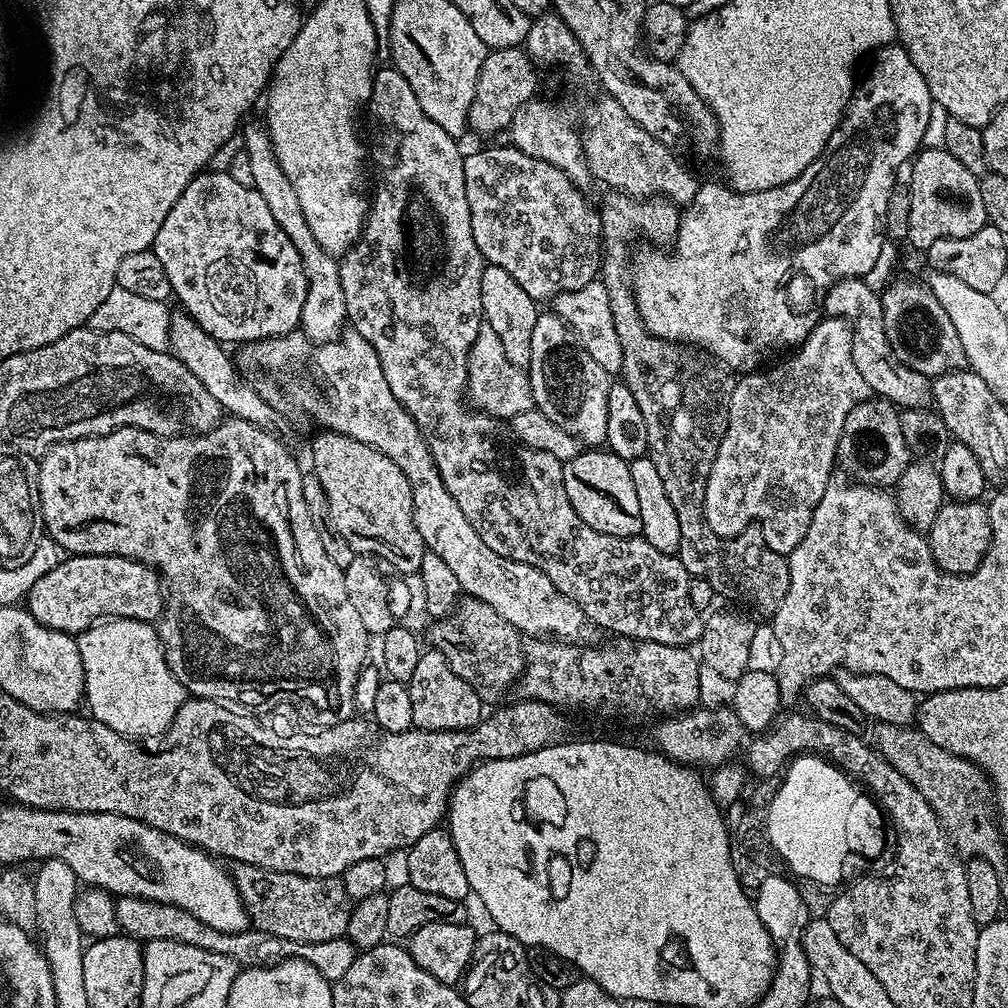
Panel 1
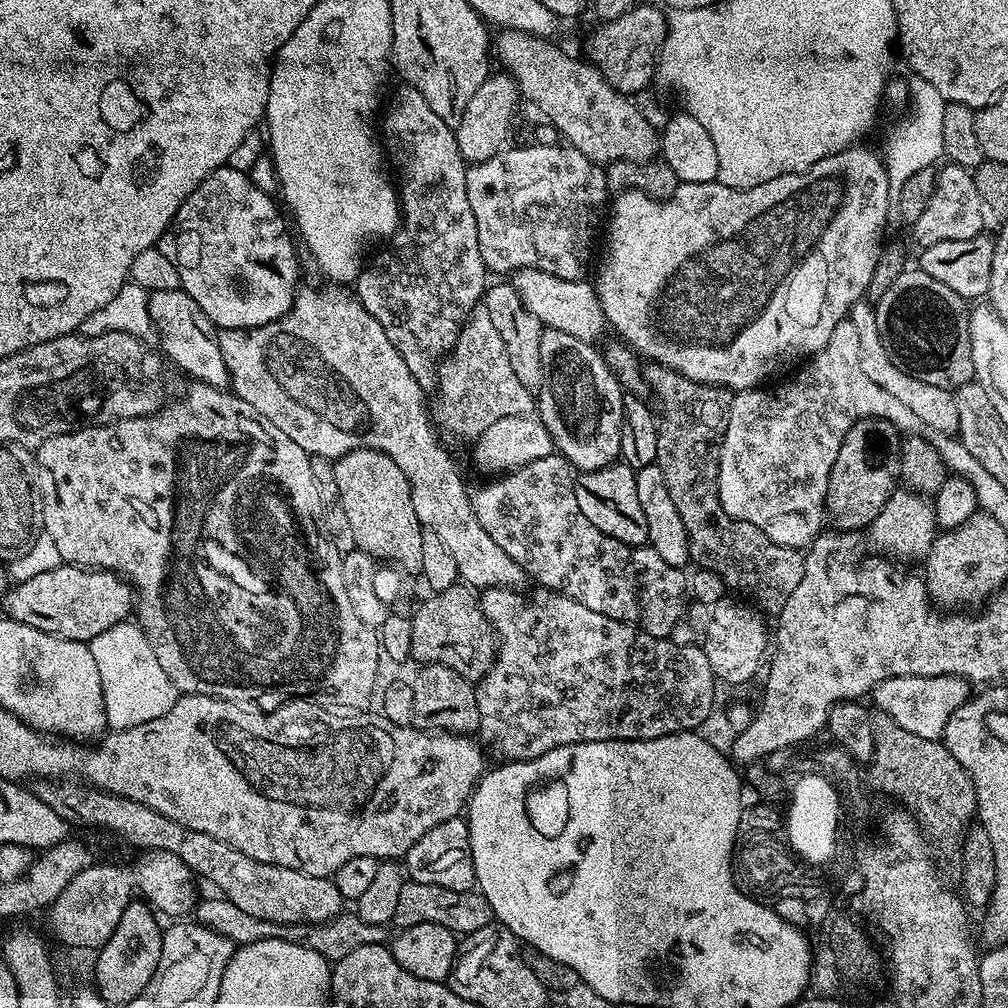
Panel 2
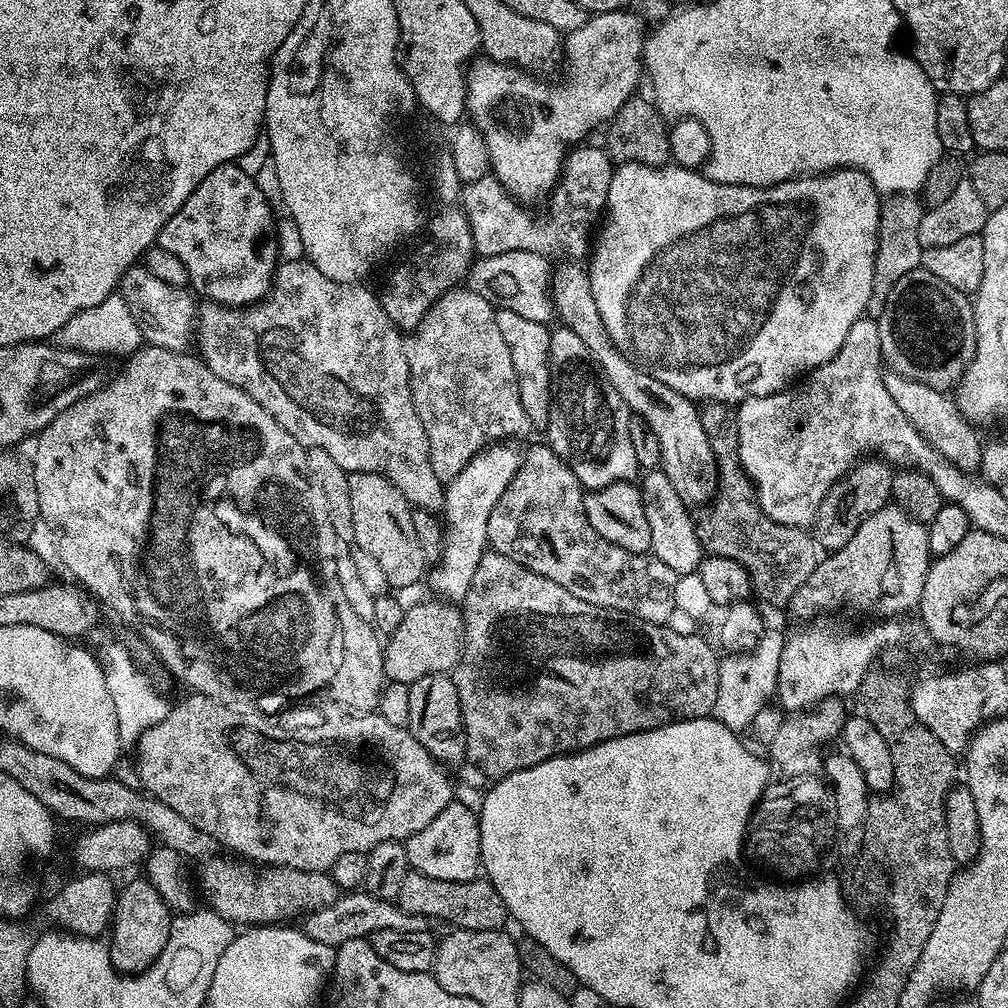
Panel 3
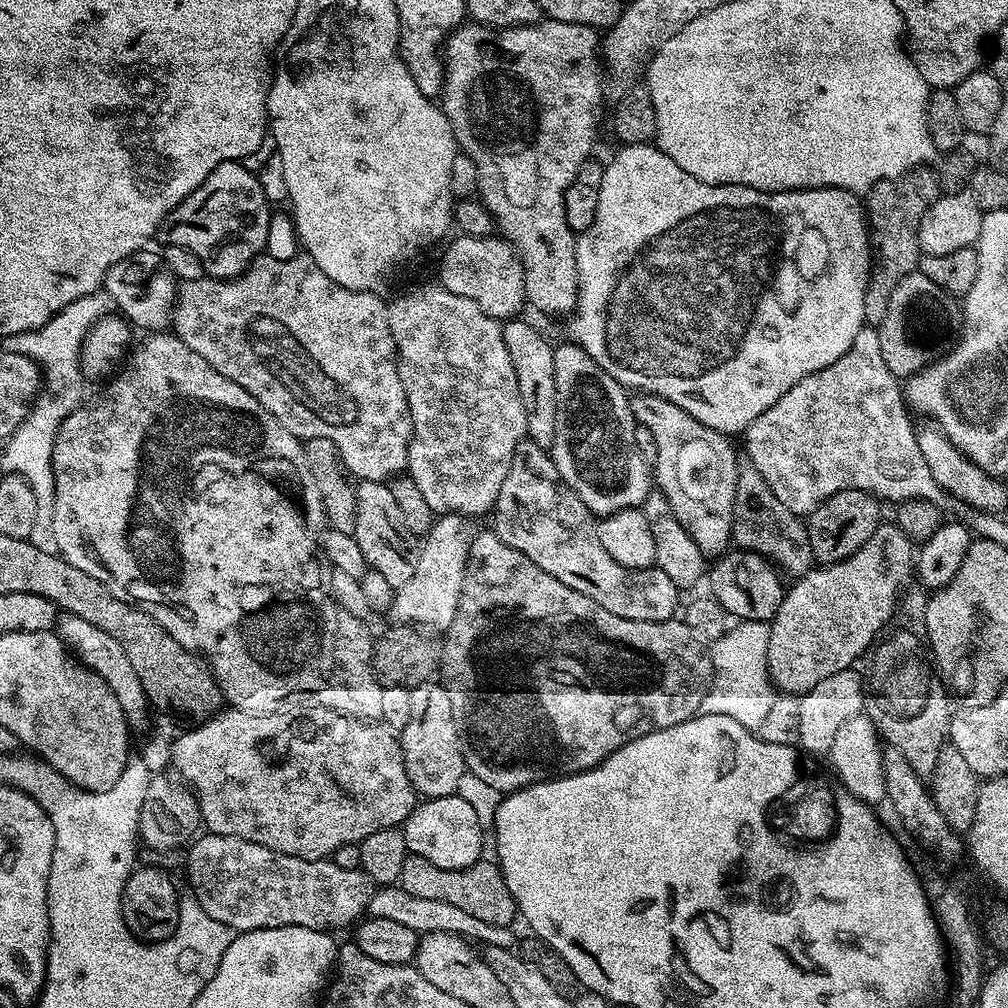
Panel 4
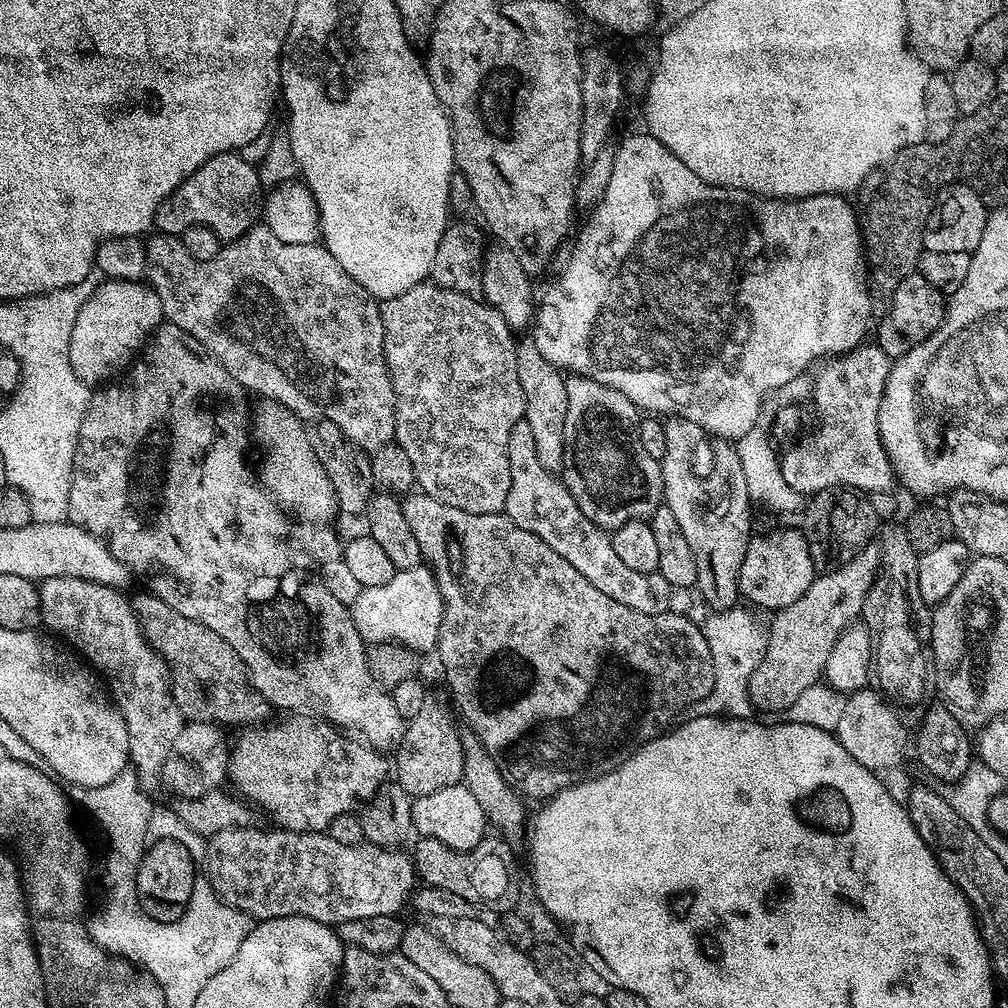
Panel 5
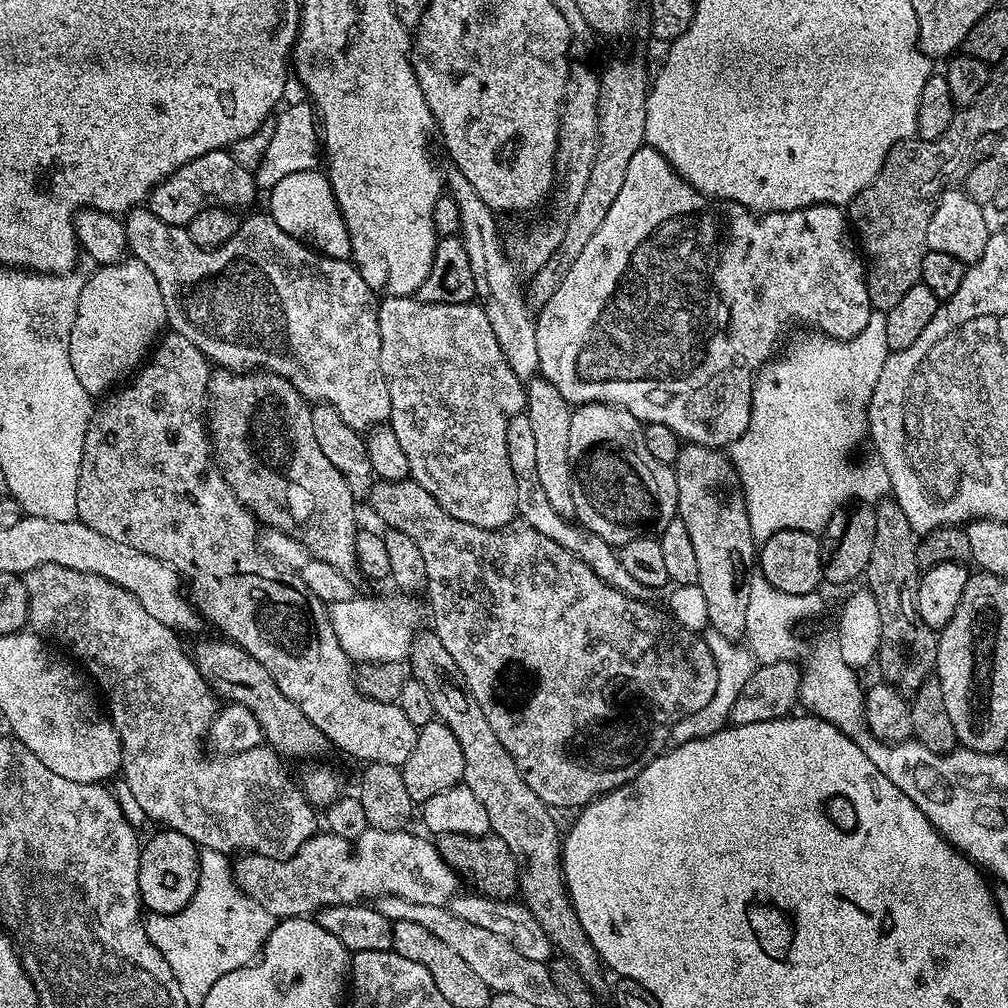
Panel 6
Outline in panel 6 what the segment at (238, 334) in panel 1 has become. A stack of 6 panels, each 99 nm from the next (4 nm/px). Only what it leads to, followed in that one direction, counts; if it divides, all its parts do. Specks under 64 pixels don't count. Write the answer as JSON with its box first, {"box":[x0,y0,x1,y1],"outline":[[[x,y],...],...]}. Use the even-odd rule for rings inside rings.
{"box":[146,151,258,226],"outline":[[[231,151],[207,152],[170,174],[152,189],[146,206],[167,224],[187,226],[204,208],[244,208],[258,194],[255,175],[234,159]]]}

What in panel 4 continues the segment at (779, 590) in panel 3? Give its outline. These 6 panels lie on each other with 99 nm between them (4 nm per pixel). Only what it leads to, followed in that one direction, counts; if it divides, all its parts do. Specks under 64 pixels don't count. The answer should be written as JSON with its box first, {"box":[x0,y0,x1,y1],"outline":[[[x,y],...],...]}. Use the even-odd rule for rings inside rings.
{"box":[731,466,814,578],"outline":[[[751,466],[741,467],[736,473],[731,543],[737,549],[757,552],[771,560],[781,573],[789,572],[792,578],[805,576],[814,567],[807,523],[774,498],[774,490],[766,486],[766,478]]]}

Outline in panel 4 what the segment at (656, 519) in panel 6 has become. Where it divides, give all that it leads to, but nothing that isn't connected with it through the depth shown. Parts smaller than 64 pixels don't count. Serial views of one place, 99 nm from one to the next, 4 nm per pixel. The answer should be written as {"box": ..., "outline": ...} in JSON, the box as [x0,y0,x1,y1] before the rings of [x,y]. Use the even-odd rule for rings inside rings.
{"box":[550,342,654,518],"outline":[[[571,342],[553,347],[554,390],[556,391],[556,425],[550,455],[560,479],[578,498],[593,517],[603,518],[618,510],[640,508],[649,492],[654,488],[654,476],[650,465],[638,454],[638,442],[634,438],[636,417],[632,415],[628,401],[629,393],[610,374],[606,374],[582,350]]]}

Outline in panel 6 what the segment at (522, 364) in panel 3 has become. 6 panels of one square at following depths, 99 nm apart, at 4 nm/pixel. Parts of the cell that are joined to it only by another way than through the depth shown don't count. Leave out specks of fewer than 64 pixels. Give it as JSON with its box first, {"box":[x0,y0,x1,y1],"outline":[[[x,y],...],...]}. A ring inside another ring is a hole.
{"box":[524,374,575,517],"outline":[[[537,374],[527,381],[524,390],[524,407],[530,418],[530,427],[534,433],[534,443],[536,449],[538,449],[538,482],[546,493],[546,498],[550,498],[550,506],[554,506],[554,510],[559,516],[575,517],[572,467],[568,457],[568,451],[570,450],[570,418],[574,411],[573,405],[569,404],[566,398],[562,398],[562,393],[558,391],[558,386],[554,386],[554,382],[550,382],[546,377]]]}

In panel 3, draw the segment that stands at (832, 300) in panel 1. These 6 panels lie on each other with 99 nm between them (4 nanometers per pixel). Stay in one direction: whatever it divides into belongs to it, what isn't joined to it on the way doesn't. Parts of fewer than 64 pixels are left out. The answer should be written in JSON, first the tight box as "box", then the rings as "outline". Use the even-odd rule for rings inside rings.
{"box":[884,370,984,473],"outline":[[[888,370],[884,372],[884,385],[890,390],[890,398],[902,409],[902,414],[914,422],[914,426],[954,466],[963,472],[975,473],[980,466],[980,459],[984,453],[982,439],[971,420],[967,420],[956,406],[955,399],[947,391],[931,388],[922,382],[914,382],[902,374]]]}

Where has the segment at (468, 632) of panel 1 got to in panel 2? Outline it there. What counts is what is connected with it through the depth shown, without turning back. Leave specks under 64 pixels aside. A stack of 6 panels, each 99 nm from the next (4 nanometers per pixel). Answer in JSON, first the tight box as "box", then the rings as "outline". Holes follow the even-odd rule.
{"box":[410,582,498,682],"outline":[[[457,582],[446,590],[437,592],[427,597],[420,604],[420,609],[410,616],[412,631],[410,639],[411,659],[417,660],[417,665],[441,664],[458,674],[462,674],[467,680],[478,682],[487,674],[492,666],[492,661],[498,651],[498,641],[495,632],[485,620],[480,609],[480,597],[469,585]]]}

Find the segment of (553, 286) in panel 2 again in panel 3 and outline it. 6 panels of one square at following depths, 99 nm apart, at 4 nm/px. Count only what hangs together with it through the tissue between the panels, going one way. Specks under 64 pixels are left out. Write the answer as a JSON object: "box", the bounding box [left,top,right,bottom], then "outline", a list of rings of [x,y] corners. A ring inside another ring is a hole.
{"box":[466,250,554,325],"outline":[[[514,250],[473,259],[466,284],[474,294],[486,298],[486,302],[497,309],[514,310],[514,314],[522,314],[522,318],[530,318],[530,322],[551,325],[554,320],[550,291],[553,271],[549,257],[537,252]]]}

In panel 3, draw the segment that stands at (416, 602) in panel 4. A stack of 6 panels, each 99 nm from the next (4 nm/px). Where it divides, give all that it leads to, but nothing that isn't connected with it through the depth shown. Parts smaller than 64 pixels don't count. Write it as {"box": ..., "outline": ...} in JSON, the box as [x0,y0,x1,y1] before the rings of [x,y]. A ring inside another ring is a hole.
{"box":[430,442,522,602],"outline":[[[497,442],[488,445],[481,450],[453,480],[447,481],[444,489],[444,506],[442,509],[442,531],[444,533],[444,543],[442,545],[442,555],[431,569],[430,580],[432,576],[432,588],[437,597],[443,598],[448,602],[463,602],[466,594],[470,590],[470,582],[474,582],[474,570],[478,570],[478,562],[482,559],[488,543],[488,523],[490,522],[490,510],[498,506],[498,498],[502,498],[502,493],[506,491],[506,486],[518,474],[520,461],[522,459],[521,449],[516,449],[517,445],[512,442]]]}

